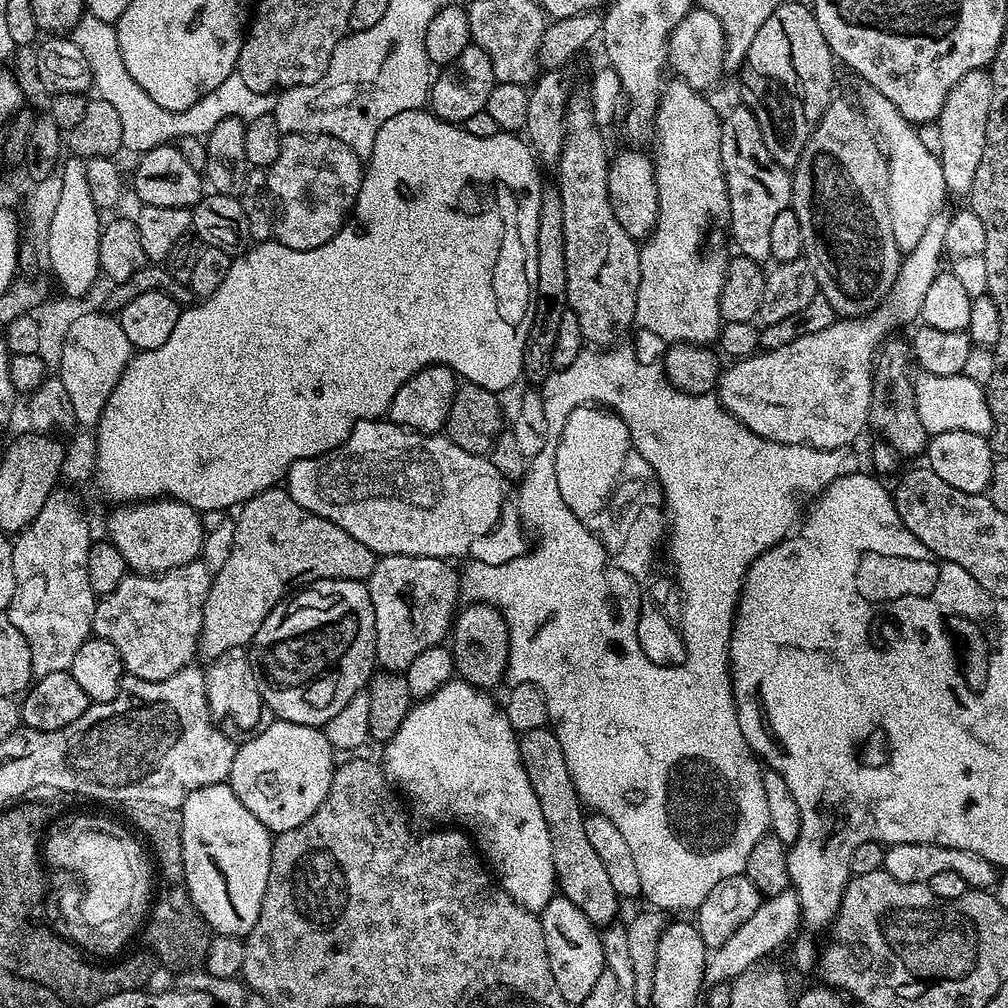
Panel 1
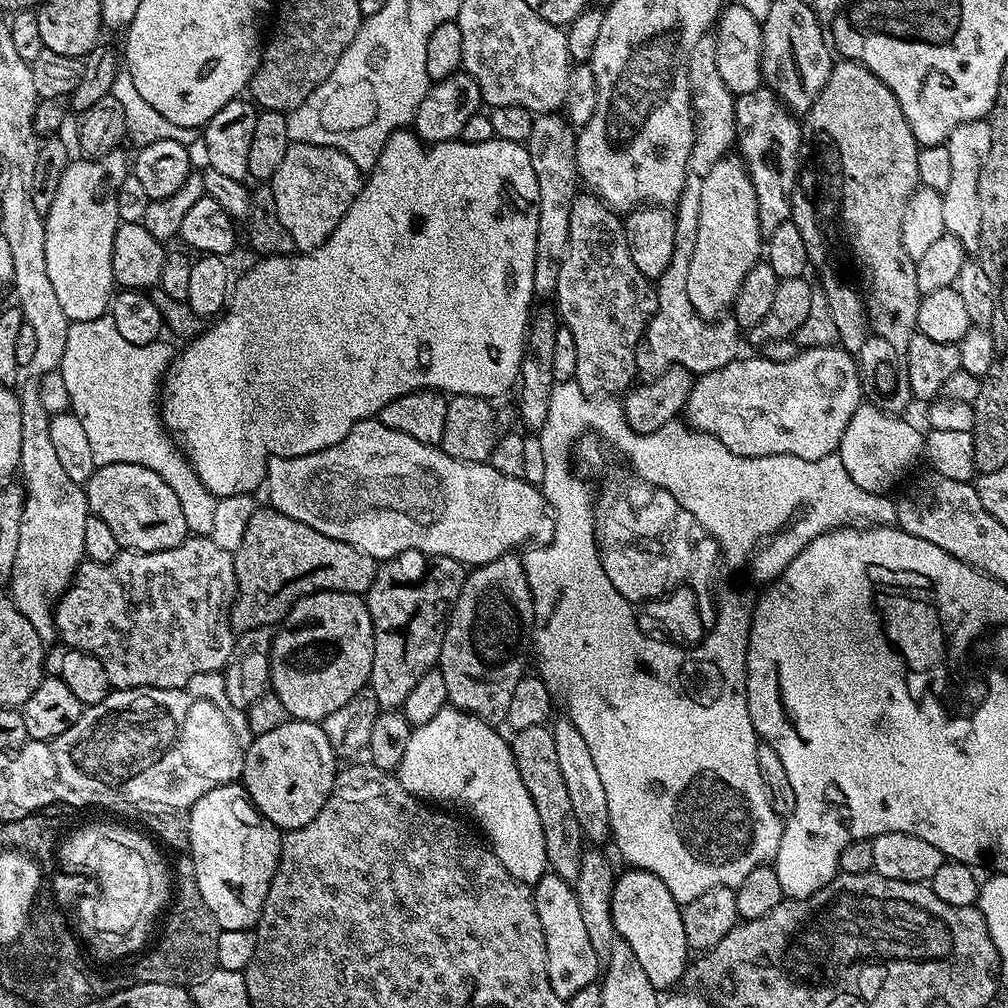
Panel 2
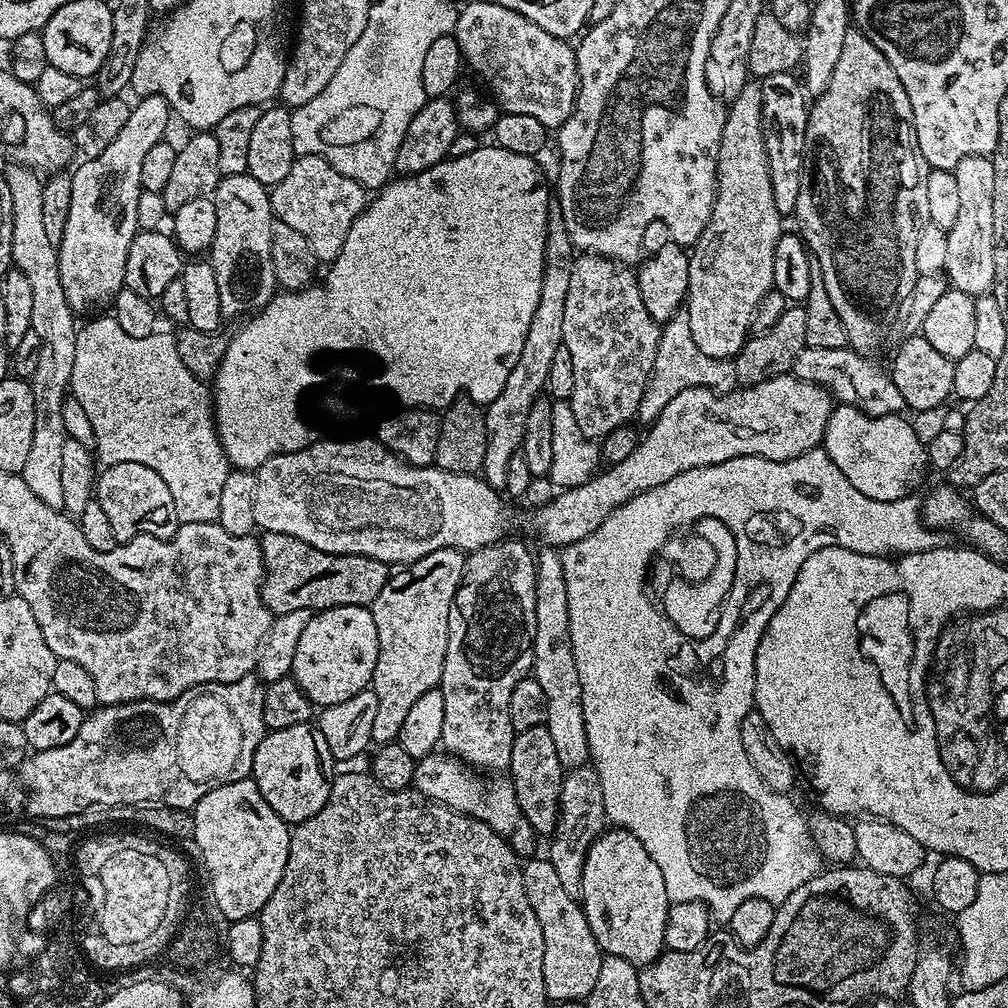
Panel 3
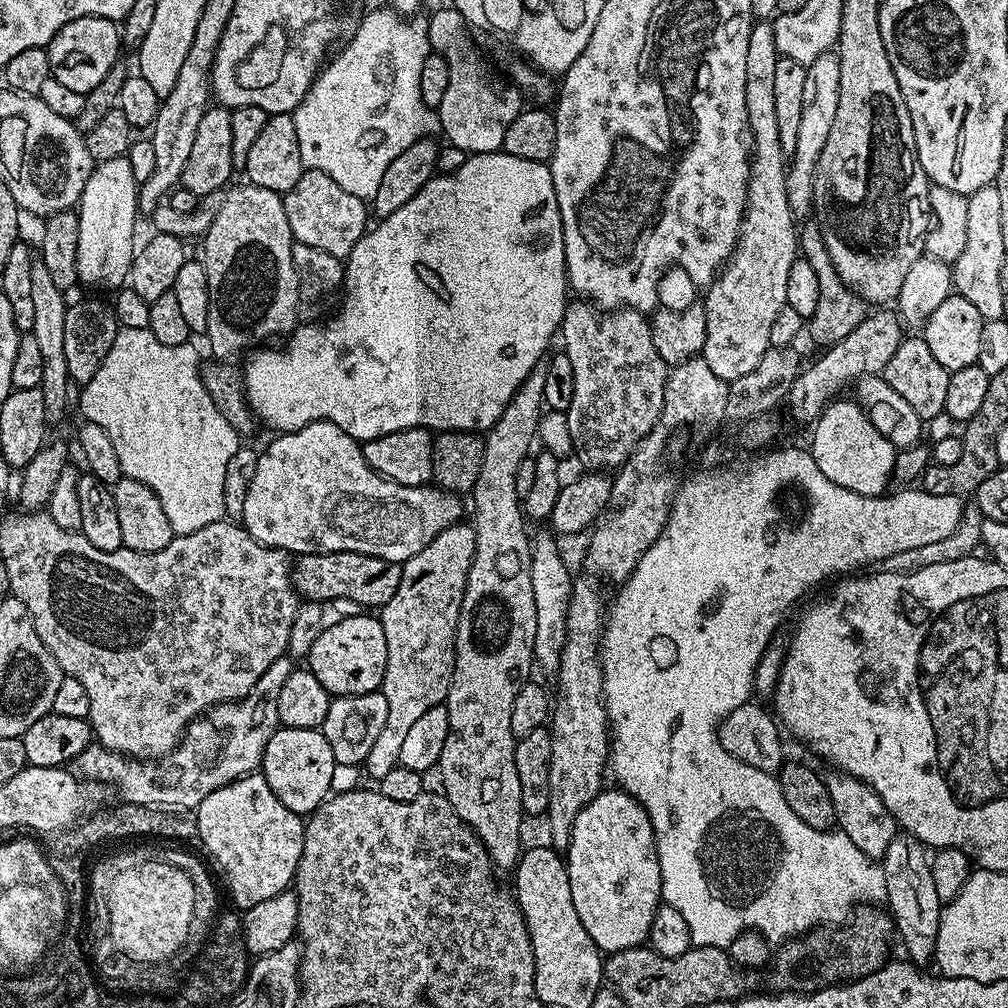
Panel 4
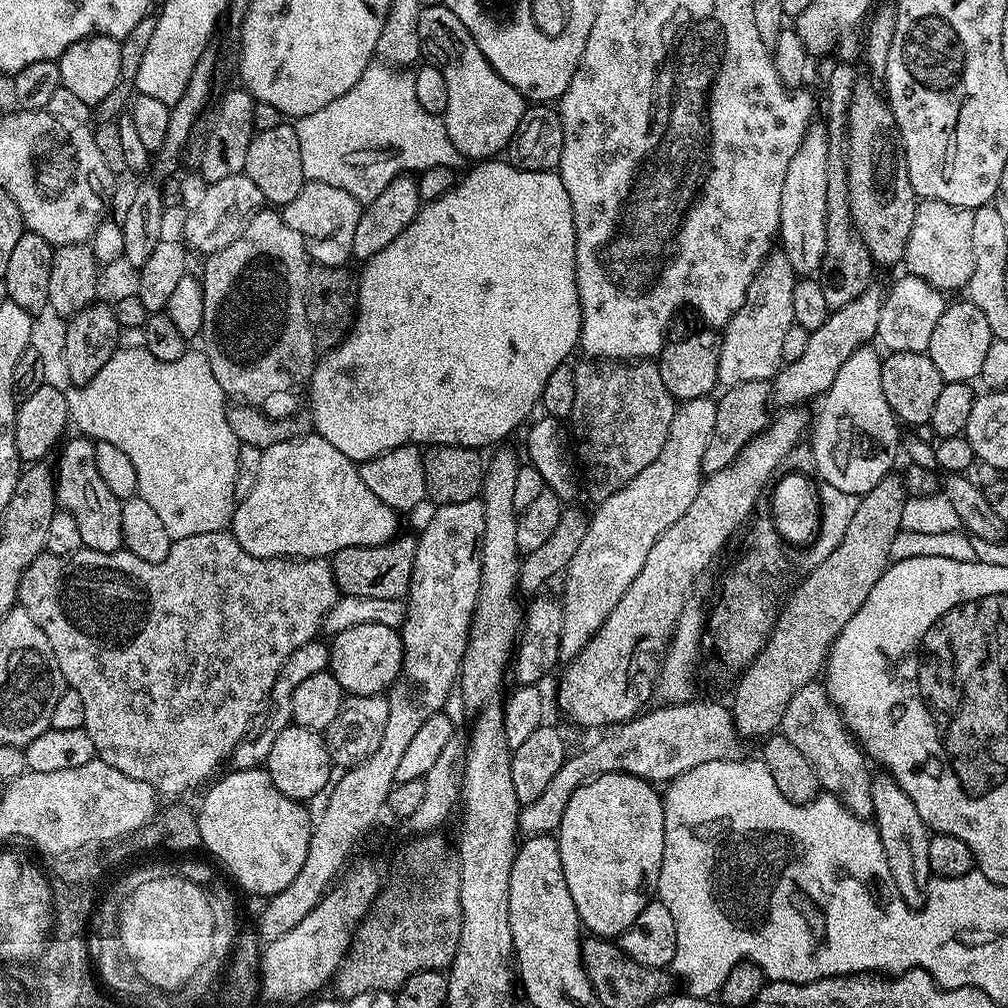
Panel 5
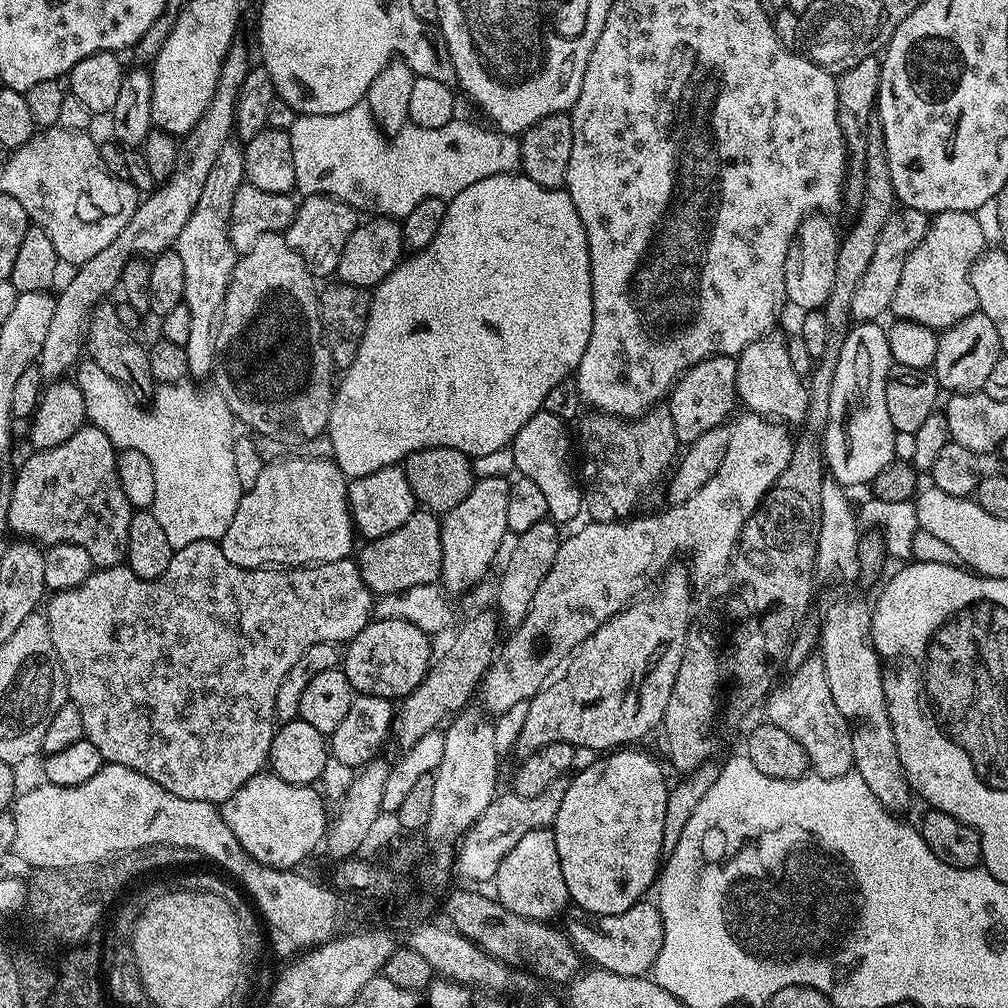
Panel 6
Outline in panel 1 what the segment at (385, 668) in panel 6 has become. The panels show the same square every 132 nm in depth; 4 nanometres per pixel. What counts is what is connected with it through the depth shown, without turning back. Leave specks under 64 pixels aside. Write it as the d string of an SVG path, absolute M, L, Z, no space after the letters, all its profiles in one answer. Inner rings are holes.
M318 580L311 586L299 589L295 594L289 595L274 610L270 610L266 622L262 622L262 626L258 626L258 634L254 634L247 653L250 658L250 666L254 670L254 678L258 682L263 707L270 709L275 719L294 722L311 728L324 725L330 718L334 718L334 714L338 714L338 710L342 710L342 706L346 706L346 702L350 702L350 698L354 698L354 694L367 689L368 681L372 679L378 668L374 606L370 602L367 583L359 580Z

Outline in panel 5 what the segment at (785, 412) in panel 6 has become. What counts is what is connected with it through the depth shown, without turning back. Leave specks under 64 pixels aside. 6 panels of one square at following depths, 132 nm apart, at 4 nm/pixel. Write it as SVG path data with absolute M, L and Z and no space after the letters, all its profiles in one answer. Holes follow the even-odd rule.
M776 250L769 255L750 282L742 306L722 329L716 379L721 385L724 384L725 389L740 382L771 381L780 371L784 364L782 341L786 330L790 330L790 326L796 322L794 286L797 279L796 272L784 257L783 251Z

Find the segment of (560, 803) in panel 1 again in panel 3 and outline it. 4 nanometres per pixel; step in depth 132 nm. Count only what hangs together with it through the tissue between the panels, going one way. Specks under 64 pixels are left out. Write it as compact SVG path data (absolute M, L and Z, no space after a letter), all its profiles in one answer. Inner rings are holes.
M546 725L530 726L530 730L517 732L510 750L510 766L506 772L514 786L516 801L526 822L530 822L530 826L541 837L551 837L558 826L560 795L566 770L562 762L558 762L558 753Z

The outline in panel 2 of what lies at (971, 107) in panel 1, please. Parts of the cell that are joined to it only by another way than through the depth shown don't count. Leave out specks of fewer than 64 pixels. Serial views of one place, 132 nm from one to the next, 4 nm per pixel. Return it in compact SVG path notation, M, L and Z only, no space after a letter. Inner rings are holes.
M987 119L971 120L954 129L946 141L950 150L950 183L942 193L942 222L945 233L958 242L962 242L965 253L976 254L980 251L980 231L982 230L982 210L978 206L978 178L982 174L982 166L986 162L986 154L990 154L990 123Z

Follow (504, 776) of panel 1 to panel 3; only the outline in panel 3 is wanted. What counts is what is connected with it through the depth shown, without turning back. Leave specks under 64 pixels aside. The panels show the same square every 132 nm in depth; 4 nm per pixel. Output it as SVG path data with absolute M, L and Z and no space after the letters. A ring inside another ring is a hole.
M437 750L418 761L414 788L415 791L464 816L486 822L486 826L490 826L490 830L500 835L512 847L513 852L525 854L524 852L535 850L538 833L530 826L530 822L526 822L518 806L511 779L500 774L481 774L463 760L457 760L455 756Z

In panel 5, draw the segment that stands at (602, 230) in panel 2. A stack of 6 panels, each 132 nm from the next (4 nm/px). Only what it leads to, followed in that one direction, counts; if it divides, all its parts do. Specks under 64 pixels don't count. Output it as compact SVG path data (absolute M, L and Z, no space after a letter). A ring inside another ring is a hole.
M651 359L613 364L587 363L575 365L570 440L576 443L574 456L583 483L584 480L588 483L588 492L593 496L593 501L599 502L622 490L622 486L642 474L642 470L646 470L646 466L650 466L650 462L662 454L678 402L670 390L666 390L659 367Z

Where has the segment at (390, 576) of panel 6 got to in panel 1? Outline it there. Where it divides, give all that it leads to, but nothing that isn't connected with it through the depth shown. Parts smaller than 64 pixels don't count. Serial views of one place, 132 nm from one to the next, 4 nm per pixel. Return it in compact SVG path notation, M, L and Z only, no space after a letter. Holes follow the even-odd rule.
M277 486L260 492L245 504L239 505L239 512L240 517L234 520L234 547L230 550L230 558L226 558L221 568L215 569L210 594L206 594L206 606L202 610L198 652L208 662L217 660L226 654L226 650L247 649L254 634L258 634L258 626L266 622L270 610L280 605L293 590L311 586L318 580L366 582L372 577L378 559L377 553L372 552L370 546L362 546L362 542L346 534L342 526L334 526L334 522L318 514L310 514L310 510L298 506L298 502L294 502L294 498L290 498L283 487Z

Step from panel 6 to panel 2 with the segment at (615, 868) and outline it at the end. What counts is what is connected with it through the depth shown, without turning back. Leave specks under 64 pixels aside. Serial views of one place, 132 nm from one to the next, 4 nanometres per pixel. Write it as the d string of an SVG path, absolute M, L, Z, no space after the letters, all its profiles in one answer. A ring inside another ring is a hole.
M632 868L615 877L612 886L612 917L616 927L616 935L619 939L627 942L630 950L634 950L634 958L638 958L638 963L642 965L642 974L650 978L650 986L658 990L672 990L679 980L685 979L686 973L690 967L690 949L686 942L686 926L682 926L684 917L682 906L666 890L666 882L658 878L652 872L645 872L642 868Z

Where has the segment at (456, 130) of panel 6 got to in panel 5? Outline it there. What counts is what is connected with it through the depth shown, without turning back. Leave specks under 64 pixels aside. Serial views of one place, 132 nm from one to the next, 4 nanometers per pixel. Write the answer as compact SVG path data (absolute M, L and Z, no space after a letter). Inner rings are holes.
M373 62L368 69L342 94L342 98L334 98L330 106L322 106L322 110L314 110L314 114L306 114L295 121L298 134L298 146L302 149L302 170L305 181L326 182L326 186L338 186L338 190L346 190L361 205L369 204L395 176L419 174L430 170L432 166L446 166L455 169L462 157L451 144L450 136L441 117L426 114L418 97L414 95L414 75L404 70L397 70L383 62Z

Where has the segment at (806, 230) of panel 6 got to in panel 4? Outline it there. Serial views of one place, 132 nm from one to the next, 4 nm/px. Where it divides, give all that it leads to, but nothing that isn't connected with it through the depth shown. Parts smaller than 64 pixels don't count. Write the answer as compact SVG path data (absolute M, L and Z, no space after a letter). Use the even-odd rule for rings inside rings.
M835 51L824 52L806 67L806 83L802 86L802 119L798 125L798 142L790 153L790 163L786 168L786 198L790 198L792 215L803 218L813 211L814 174L818 166L818 156L822 146L826 146L826 137L830 135L830 126L834 126L834 117L838 110L840 93L840 57Z

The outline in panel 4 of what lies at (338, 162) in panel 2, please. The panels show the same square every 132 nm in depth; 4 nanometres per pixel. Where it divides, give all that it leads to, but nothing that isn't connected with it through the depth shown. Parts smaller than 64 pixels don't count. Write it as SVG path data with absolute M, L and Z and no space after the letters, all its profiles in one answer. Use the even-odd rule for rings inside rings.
M313 168L307 169L289 192L283 193L286 206L286 222L290 222L292 239L306 246L318 246L326 254L347 258L350 250L364 237L369 227L370 208L365 201L354 198L354 194L342 190L334 178Z

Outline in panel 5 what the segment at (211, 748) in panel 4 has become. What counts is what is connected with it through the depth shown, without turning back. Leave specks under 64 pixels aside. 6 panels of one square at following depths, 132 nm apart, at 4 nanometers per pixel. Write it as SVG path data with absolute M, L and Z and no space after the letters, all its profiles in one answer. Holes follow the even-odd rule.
M317 638L306 642L306 646L294 650L294 654L290 654L290 658L286 658L286 662L272 687L270 700L271 703L274 702L276 705L272 709L269 707L267 710L261 710L253 718L248 732L244 735L243 740L240 741L240 745L233 750L230 757L230 764L233 769L259 768L267 761L270 750L274 746L274 738L278 738L280 731L292 724L292 699L298 682L310 678L310 674L318 674L329 667L328 653L330 648L325 641L324 644L322 641L323 639Z

